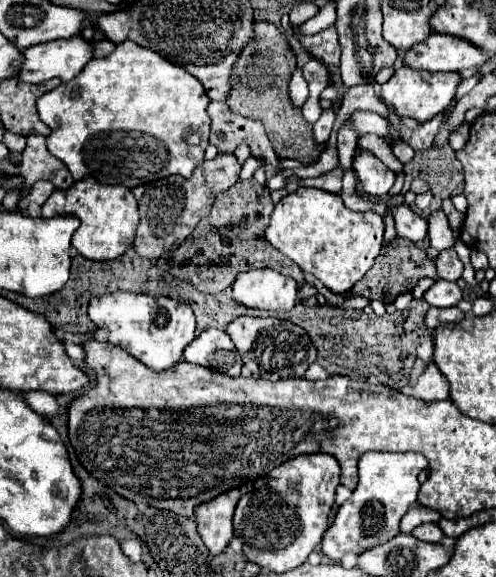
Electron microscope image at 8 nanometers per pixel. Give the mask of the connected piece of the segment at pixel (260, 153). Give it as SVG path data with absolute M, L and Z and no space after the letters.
M210 101L208 115L212 119L210 143L218 153L234 153L234 149L246 143L254 157L262 159L266 167L280 167L280 157L274 153L262 123L232 113L226 103Z

